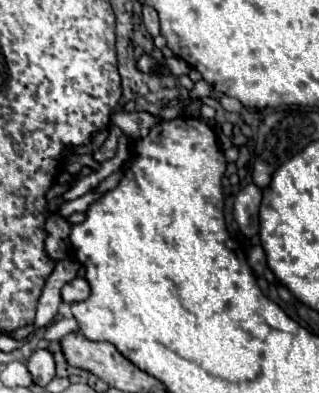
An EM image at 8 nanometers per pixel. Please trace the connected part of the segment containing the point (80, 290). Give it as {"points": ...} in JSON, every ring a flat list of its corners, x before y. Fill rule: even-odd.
{"points":[[74,278,72,282,68,282,64,288,62,288,62,300,72,304,72,302,82,302,86,300,90,294,90,286,84,278]]}

